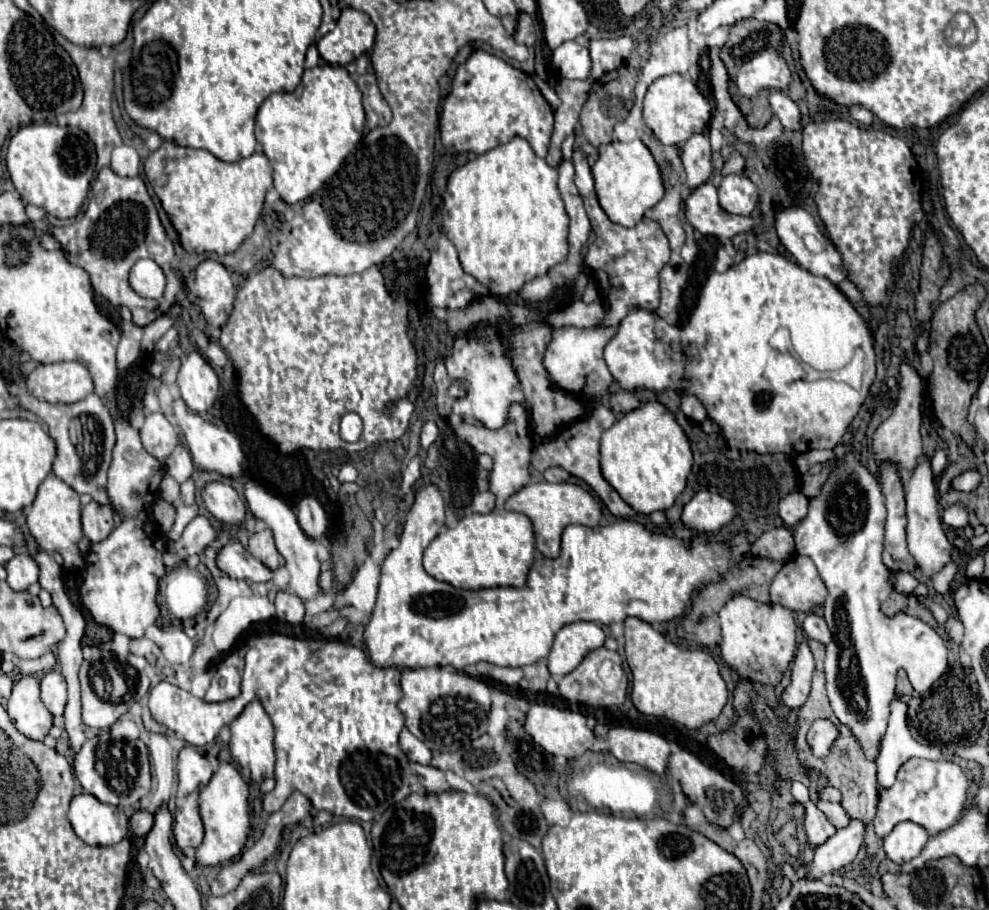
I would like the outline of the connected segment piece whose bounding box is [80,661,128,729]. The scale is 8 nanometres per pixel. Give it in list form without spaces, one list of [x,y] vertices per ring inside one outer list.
[[[84,661],[80,669],[80,683],[82,683],[82,721],[94,729],[108,729],[112,723],[122,717],[128,707],[106,703],[106,701],[90,701],[90,679],[88,679],[90,663]]]

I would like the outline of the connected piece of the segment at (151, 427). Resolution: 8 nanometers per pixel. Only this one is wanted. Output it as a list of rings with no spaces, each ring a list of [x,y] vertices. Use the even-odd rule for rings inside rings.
[[[152,413],[146,417],[144,427],[140,431],[140,439],[144,449],[156,457],[158,461],[164,461],[174,447],[178,445],[178,431],[162,413]]]

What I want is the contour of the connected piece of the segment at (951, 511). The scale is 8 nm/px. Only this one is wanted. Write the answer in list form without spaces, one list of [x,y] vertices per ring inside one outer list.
[[[950,505],[950,507],[944,511],[942,521],[944,521],[948,527],[952,527],[952,529],[962,529],[962,527],[968,525],[968,511],[966,511],[966,507],[962,507],[962,505]]]

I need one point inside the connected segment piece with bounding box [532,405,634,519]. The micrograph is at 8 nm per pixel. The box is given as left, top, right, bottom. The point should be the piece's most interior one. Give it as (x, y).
(576, 449)

